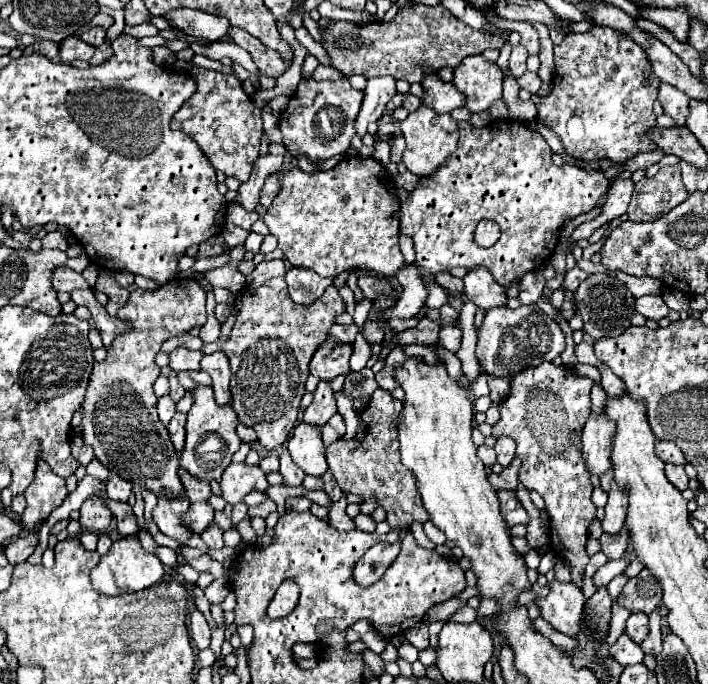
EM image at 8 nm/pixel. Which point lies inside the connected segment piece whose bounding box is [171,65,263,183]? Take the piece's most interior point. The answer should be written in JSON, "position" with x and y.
{"position":[224,122]}

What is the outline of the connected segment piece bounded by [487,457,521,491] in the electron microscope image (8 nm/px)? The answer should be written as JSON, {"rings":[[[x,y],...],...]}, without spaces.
{"rings":[[[515,457],[513,463],[511,463],[507,469],[503,469],[499,475],[489,473],[489,475],[487,475],[487,477],[489,477],[487,481],[489,481],[495,489],[509,489],[509,491],[515,491],[515,489],[517,489],[517,483],[519,483],[519,479],[517,479],[519,467],[521,467],[521,459]]]}

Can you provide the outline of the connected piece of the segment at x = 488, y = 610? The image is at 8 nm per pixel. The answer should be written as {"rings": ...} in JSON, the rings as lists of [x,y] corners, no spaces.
{"rings":[[[482,598],[480,600],[480,606],[476,609],[478,616],[492,616],[499,611],[499,606],[493,598]]]}

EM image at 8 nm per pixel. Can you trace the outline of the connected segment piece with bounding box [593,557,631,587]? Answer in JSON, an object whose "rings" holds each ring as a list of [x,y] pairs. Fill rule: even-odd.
{"rings":[[[623,557],[623,559],[619,559],[619,561],[609,561],[609,563],[605,563],[605,565],[595,573],[595,577],[593,577],[595,585],[597,585],[597,587],[607,585],[613,577],[621,575],[621,573],[627,569],[629,563],[631,563],[629,557]]]}

